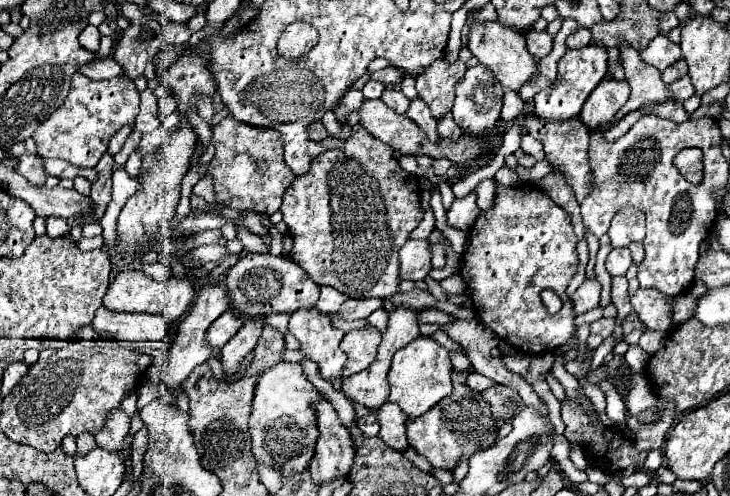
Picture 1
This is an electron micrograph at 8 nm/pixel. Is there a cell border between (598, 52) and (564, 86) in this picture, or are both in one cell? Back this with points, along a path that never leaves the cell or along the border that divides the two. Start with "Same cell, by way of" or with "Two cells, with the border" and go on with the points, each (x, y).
Same cell, by way of (599, 74)

